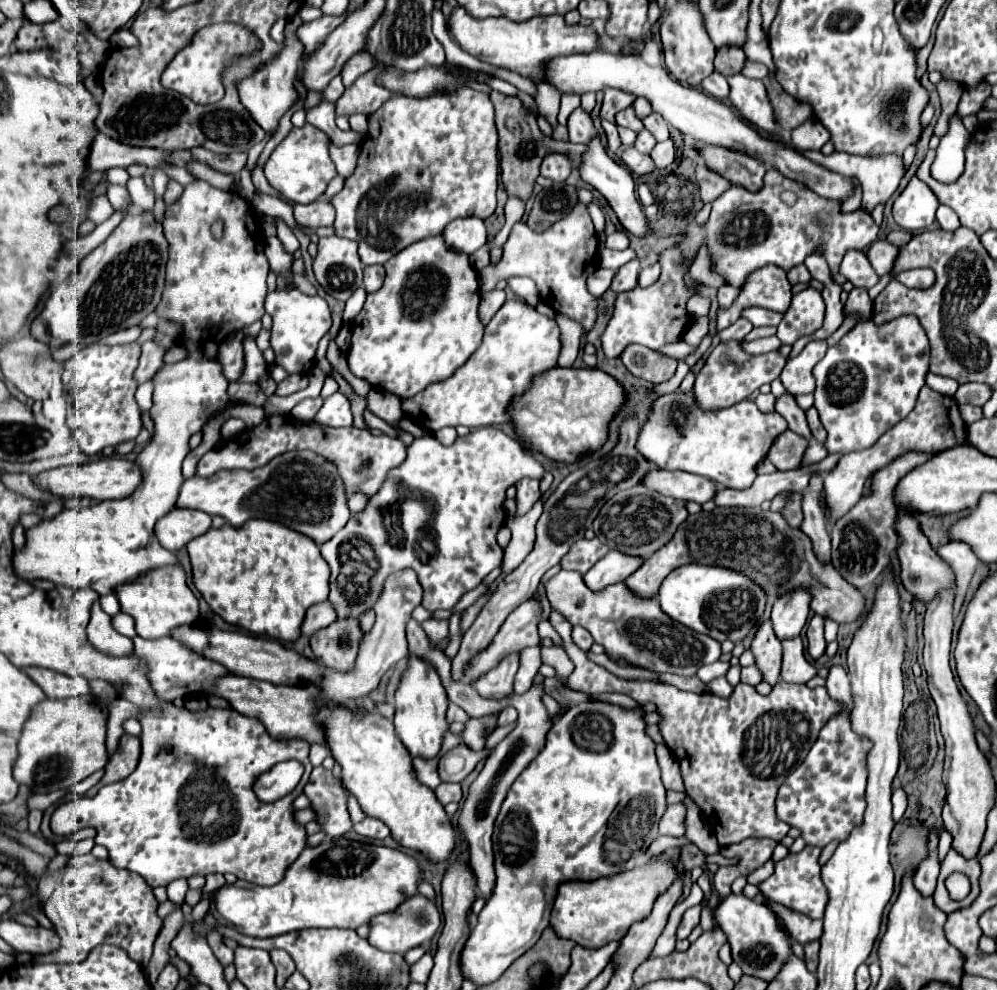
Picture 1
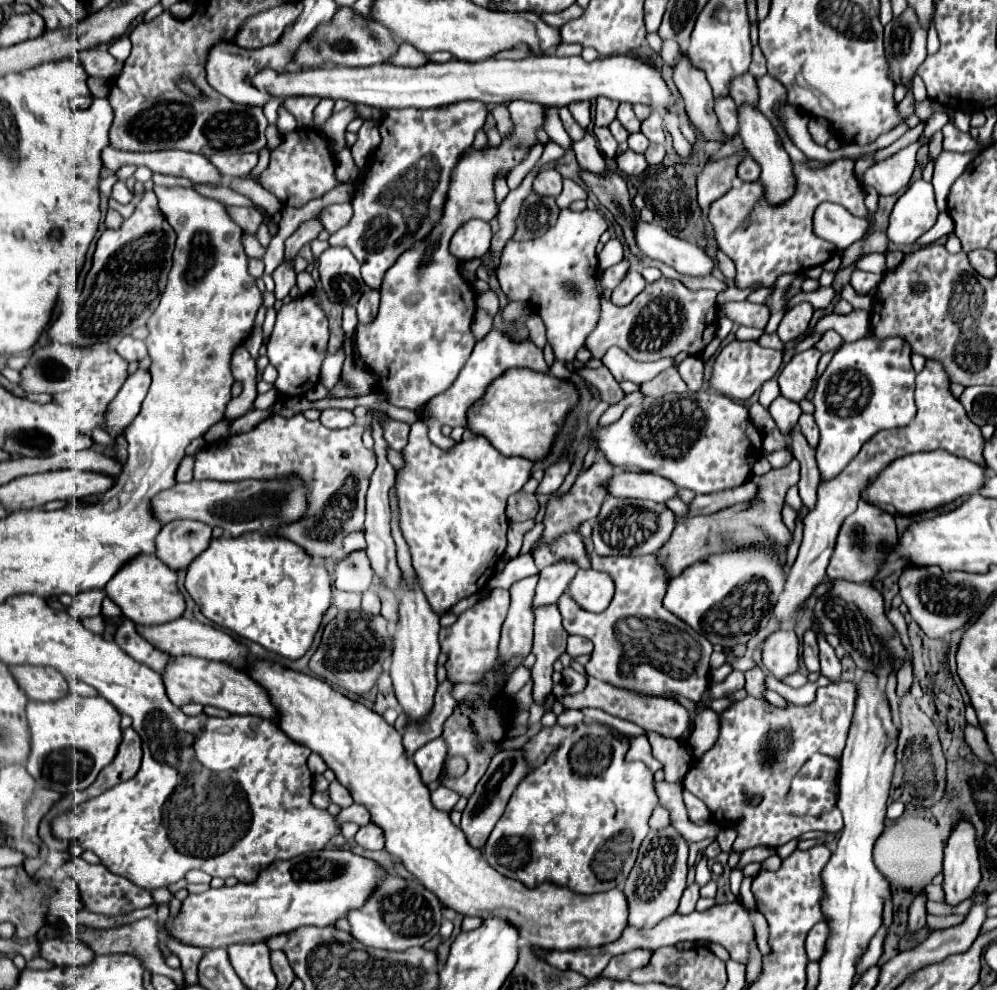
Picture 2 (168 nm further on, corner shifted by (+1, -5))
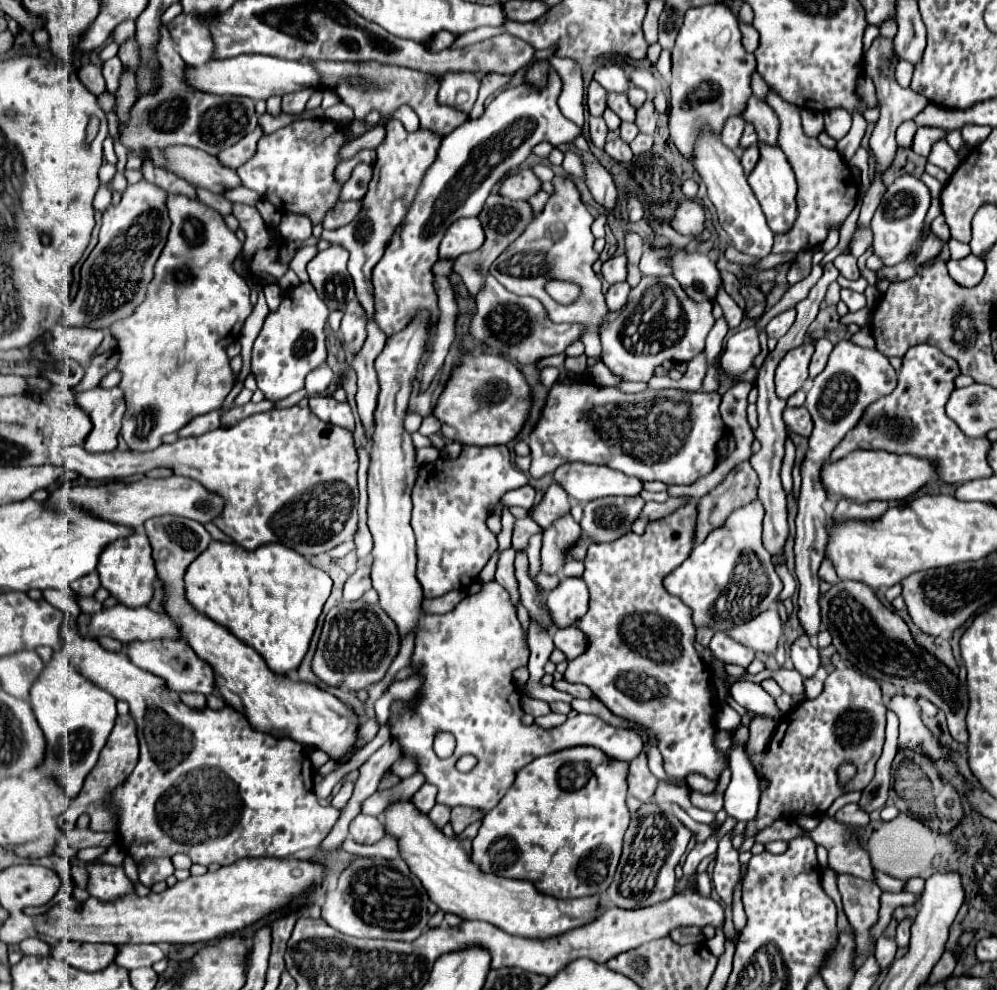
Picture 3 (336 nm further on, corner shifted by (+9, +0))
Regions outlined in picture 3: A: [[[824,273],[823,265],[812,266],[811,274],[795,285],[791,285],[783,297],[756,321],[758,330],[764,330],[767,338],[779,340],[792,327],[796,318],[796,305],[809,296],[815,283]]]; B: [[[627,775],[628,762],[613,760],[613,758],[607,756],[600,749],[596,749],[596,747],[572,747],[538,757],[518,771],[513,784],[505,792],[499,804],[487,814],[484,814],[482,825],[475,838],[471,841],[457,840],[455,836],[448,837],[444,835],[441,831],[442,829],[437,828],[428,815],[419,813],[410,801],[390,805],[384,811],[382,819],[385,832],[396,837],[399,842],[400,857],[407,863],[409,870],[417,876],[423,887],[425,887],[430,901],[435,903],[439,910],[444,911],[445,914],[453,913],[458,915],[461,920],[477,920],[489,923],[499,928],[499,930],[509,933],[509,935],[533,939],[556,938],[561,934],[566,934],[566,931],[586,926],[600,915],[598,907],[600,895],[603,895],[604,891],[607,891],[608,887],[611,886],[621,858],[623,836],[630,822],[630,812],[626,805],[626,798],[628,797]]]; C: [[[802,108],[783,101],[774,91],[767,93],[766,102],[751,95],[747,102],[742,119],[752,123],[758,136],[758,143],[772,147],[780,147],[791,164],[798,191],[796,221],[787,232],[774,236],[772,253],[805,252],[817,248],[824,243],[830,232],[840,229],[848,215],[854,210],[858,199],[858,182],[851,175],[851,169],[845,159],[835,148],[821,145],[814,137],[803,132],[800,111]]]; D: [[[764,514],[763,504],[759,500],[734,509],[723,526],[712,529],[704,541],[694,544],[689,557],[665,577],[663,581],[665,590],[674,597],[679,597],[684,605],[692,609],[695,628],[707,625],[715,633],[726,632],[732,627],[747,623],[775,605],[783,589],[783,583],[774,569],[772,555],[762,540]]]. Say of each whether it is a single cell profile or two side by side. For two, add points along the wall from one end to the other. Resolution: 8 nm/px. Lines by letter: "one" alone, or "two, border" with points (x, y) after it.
A: two, border (794, 308), (786, 308), (779, 312), (764, 329)
B: two, border (471, 841), (471, 859), (485, 873), (526, 879), (540, 892), (555, 898), (599, 896)
C: two, border (766, 101), (778, 117), (778, 145)
D: one

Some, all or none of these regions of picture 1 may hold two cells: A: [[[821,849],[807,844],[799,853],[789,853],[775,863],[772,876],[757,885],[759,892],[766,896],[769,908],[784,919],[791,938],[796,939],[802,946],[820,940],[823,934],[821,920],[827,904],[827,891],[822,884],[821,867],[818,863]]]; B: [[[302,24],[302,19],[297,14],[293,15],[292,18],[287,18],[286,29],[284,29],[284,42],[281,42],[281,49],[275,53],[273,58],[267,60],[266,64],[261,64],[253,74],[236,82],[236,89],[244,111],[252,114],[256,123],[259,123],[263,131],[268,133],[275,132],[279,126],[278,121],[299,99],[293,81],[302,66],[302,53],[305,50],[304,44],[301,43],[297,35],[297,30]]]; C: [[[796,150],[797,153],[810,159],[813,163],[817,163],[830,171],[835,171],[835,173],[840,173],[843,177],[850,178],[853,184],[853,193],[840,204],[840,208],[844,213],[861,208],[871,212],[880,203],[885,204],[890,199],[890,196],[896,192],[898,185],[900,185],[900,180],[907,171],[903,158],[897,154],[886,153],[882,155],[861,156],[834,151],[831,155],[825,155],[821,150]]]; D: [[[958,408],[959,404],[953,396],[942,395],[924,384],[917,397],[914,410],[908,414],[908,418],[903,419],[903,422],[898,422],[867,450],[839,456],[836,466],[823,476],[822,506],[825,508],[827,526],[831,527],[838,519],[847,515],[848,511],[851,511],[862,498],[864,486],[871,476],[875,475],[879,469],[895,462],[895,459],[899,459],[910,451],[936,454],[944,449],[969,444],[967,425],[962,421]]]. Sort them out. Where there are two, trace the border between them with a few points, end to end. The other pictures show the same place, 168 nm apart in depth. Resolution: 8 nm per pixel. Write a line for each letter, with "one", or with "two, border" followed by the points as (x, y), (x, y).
A: two, border (768, 902), (777, 902), (809, 918), (818, 918), (820, 920)
B: one
C: two, border (850, 178), (854, 176), (860, 183), (862, 190), (860, 203), (862, 207)
D: one

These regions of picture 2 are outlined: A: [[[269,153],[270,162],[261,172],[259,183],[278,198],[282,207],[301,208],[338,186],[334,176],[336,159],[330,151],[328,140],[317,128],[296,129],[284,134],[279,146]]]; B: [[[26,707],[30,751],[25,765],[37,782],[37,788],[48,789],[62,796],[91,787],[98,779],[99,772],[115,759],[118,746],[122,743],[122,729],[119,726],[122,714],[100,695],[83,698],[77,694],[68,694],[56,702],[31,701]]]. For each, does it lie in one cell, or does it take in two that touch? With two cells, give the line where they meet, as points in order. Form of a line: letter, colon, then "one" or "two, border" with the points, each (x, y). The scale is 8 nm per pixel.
A: one
B: one

